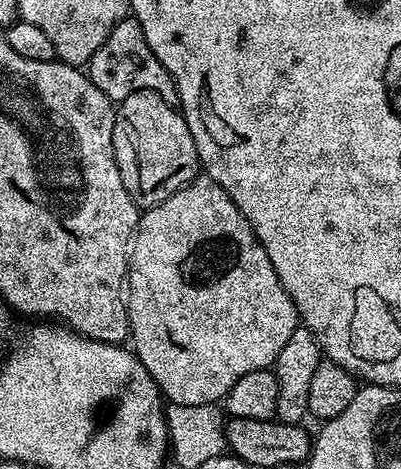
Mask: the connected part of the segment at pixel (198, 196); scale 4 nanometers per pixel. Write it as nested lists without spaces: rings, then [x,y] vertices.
[[[195,177],[190,184],[172,193],[172,197],[168,197],[163,203],[147,207],[141,212],[130,248],[126,312],[130,315],[129,342],[134,354],[144,365],[144,369],[148,369],[163,396],[171,404],[180,405],[210,405],[225,400],[232,385],[236,385],[236,381],[240,381],[244,373],[273,368],[276,357],[280,357],[280,349],[284,349],[288,337],[292,337],[292,333],[300,325],[296,305],[292,297],[288,297],[284,285],[280,285],[280,277],[276,277],[276,269],[272,269],[272,261],[268,261],[268,253],[264,253],[264,245],[260,245],[252,225],[248,225],[244,213],[236,209],[232,197],[228,197],[228,193],[224,193],[219,183],[209,177]]]

